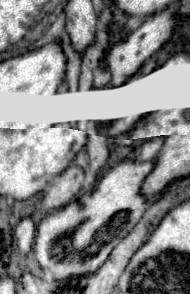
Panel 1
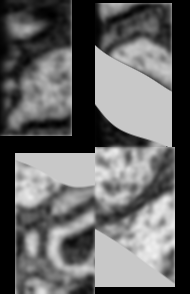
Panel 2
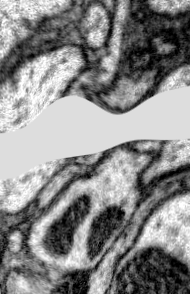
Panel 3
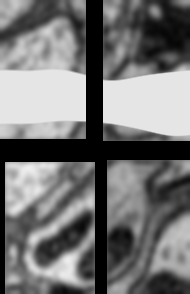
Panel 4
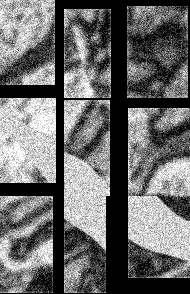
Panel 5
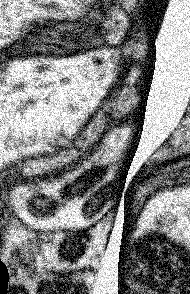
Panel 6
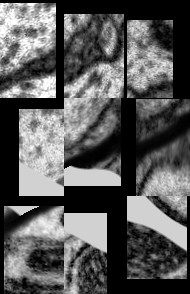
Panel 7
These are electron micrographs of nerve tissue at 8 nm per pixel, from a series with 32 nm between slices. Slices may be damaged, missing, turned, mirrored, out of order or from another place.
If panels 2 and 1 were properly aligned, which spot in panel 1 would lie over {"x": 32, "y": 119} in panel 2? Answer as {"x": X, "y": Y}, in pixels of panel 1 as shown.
{"x": 174, "y": 173}

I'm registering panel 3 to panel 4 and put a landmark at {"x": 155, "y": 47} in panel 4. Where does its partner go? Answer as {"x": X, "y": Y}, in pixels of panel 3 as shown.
{"x": 144, "y": 54}

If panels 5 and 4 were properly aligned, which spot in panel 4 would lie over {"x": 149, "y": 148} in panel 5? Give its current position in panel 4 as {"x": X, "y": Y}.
{"x": 151, "y": 206}

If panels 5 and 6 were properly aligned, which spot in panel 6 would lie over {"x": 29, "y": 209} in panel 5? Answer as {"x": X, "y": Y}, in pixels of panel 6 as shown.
{"x": 48, "y": 167}

